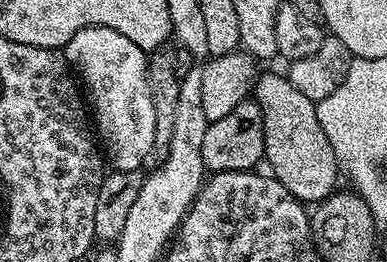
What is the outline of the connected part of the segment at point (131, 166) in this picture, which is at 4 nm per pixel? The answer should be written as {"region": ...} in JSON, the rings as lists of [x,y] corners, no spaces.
{"region":[[[92,26],[75,32],[63,47],[63,53],[66,62],[79,75],[88,101],[97,98],[97,104],[91,110],[95,115],[96,133],[105,130],[103,138],[109,138],[108,150],[113,150],[113,159],[108,165],[117,162],[113,170],[141,170],[149,154],[154,153],[155,140],[155,104],[149,106],[151,88],[147,80],[149,60],[146,51],[127,40],[123,32],[115,32],[115,28]]]}

